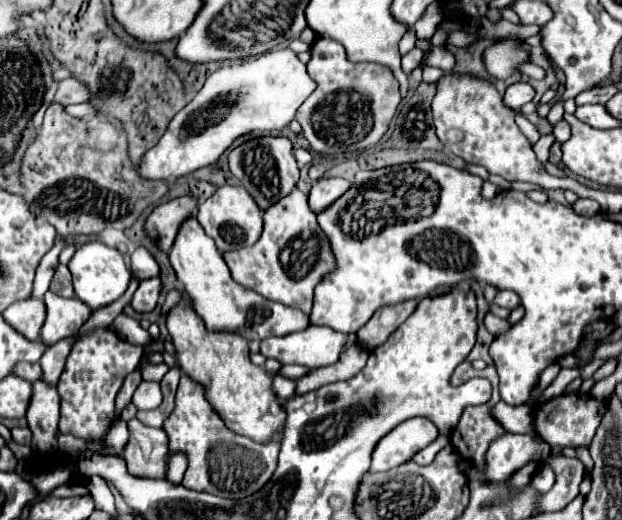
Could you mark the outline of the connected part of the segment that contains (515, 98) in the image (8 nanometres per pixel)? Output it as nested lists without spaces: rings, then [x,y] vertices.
[[[517,82],[517,84],[513,84],[513,86],[507,88],[503,102],[505,102],[509,108],[519,110],[523,104],[531,102],[533,96],[535,96],[535,90],[533,90],[527,82]]]

